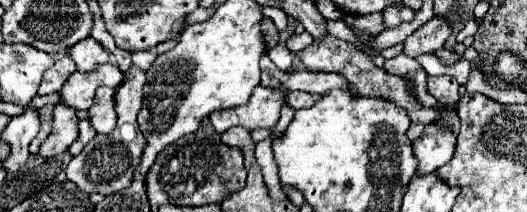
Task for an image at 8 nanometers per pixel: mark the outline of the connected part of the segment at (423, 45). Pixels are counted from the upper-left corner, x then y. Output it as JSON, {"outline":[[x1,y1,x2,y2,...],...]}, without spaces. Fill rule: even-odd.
{"outline":[[432,17,404,41,404,55,414,59,422,53,434,53,444,47,450,35,452,35,450,21,444,17]]}

